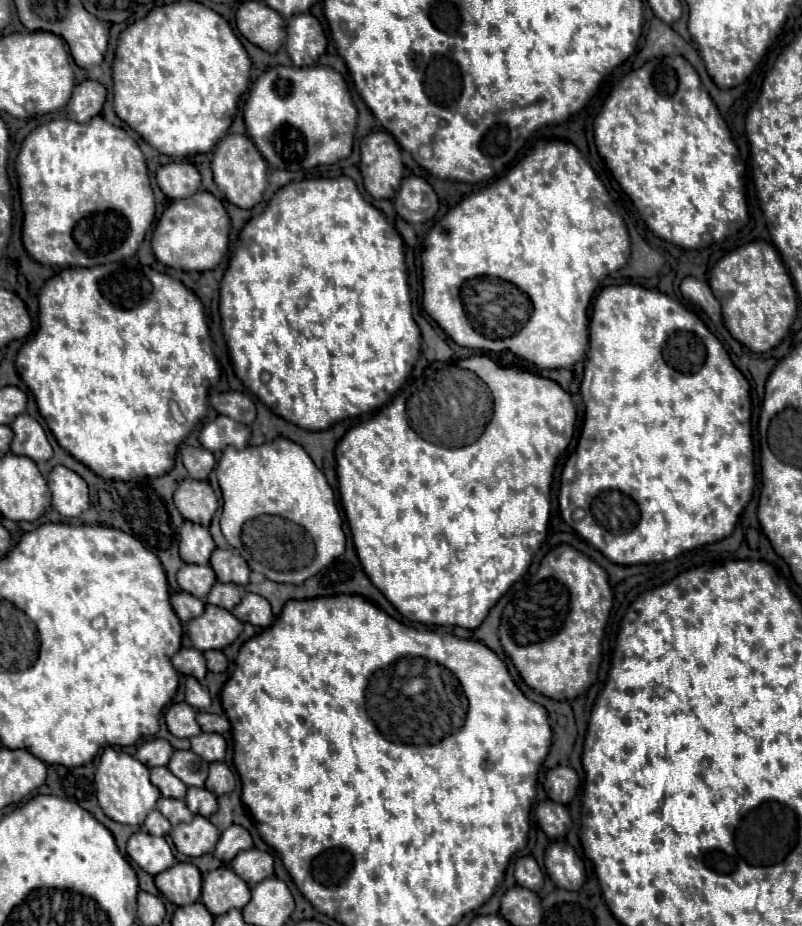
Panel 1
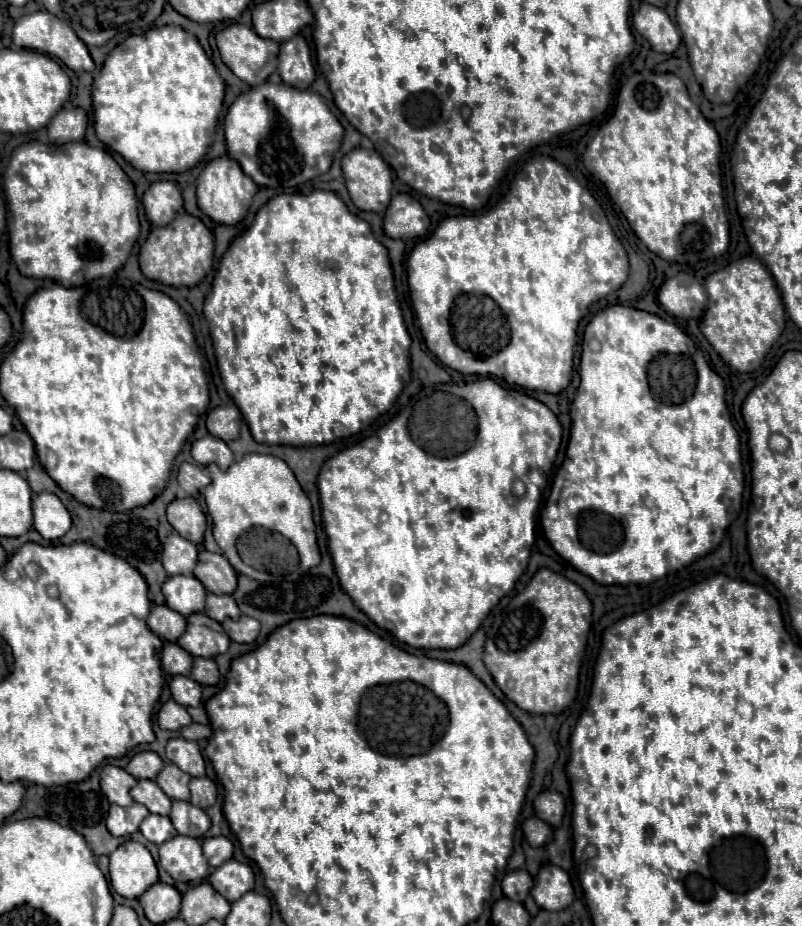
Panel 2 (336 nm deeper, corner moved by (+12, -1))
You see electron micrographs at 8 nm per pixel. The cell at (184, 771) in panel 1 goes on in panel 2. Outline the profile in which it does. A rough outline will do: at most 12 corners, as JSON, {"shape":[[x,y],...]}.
{"shape":[[166,764],[156,784],[172,800],[188,800],[190,776]]}

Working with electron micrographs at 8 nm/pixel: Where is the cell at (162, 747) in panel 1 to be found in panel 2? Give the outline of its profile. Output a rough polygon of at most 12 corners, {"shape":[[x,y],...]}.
{"shape":[[138,752],[126,766],[136,780],[162,770],[156,752]]}

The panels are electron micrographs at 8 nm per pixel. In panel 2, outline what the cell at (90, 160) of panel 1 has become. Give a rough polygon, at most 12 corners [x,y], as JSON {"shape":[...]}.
{"shape":[[28,142],[4,172],[12,262],[112,276],[140,234],[108,152]]}

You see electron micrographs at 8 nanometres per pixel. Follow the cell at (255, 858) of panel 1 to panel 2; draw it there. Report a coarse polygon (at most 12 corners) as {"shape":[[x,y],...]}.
{"shape":[[232,858],[208,882],[234,902],[254,888],[254,872]]}

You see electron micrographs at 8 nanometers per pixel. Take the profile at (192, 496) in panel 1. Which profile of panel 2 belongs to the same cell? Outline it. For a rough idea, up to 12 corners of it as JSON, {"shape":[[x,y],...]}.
{"shape":[[194,498],[170,502],[168,522],[192,544],[202,544],[206,516]]}

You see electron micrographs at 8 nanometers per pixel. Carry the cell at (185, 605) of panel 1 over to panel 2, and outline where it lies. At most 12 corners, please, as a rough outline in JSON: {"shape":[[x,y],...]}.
{"shape":[[154,606],[148,626],[166,642],[186,630],[186,618],[168,606]]}

